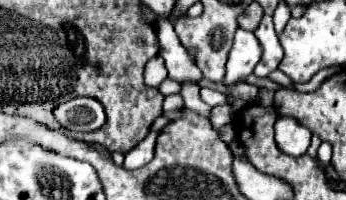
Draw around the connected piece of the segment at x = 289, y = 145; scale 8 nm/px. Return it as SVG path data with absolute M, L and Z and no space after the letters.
M279 116L275 122L275 142L289 156L303 156L311 142L311 132L291 116Z

